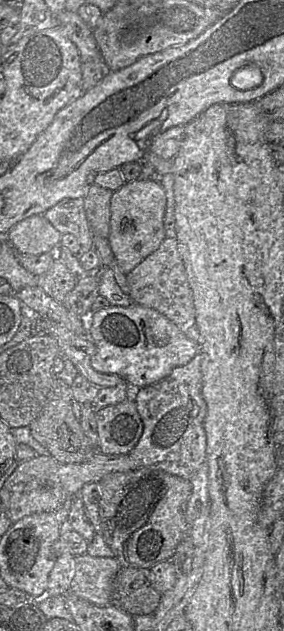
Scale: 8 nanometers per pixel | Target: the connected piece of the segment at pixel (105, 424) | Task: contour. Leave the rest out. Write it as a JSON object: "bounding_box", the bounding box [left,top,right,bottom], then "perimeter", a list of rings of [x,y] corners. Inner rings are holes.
{"bounding_box":[95,396,143,455],"perimeter":[[[132,396],[97,410],[95,418],[97,450],[106,455],[129,454],[143,433],[143,422]]]}

